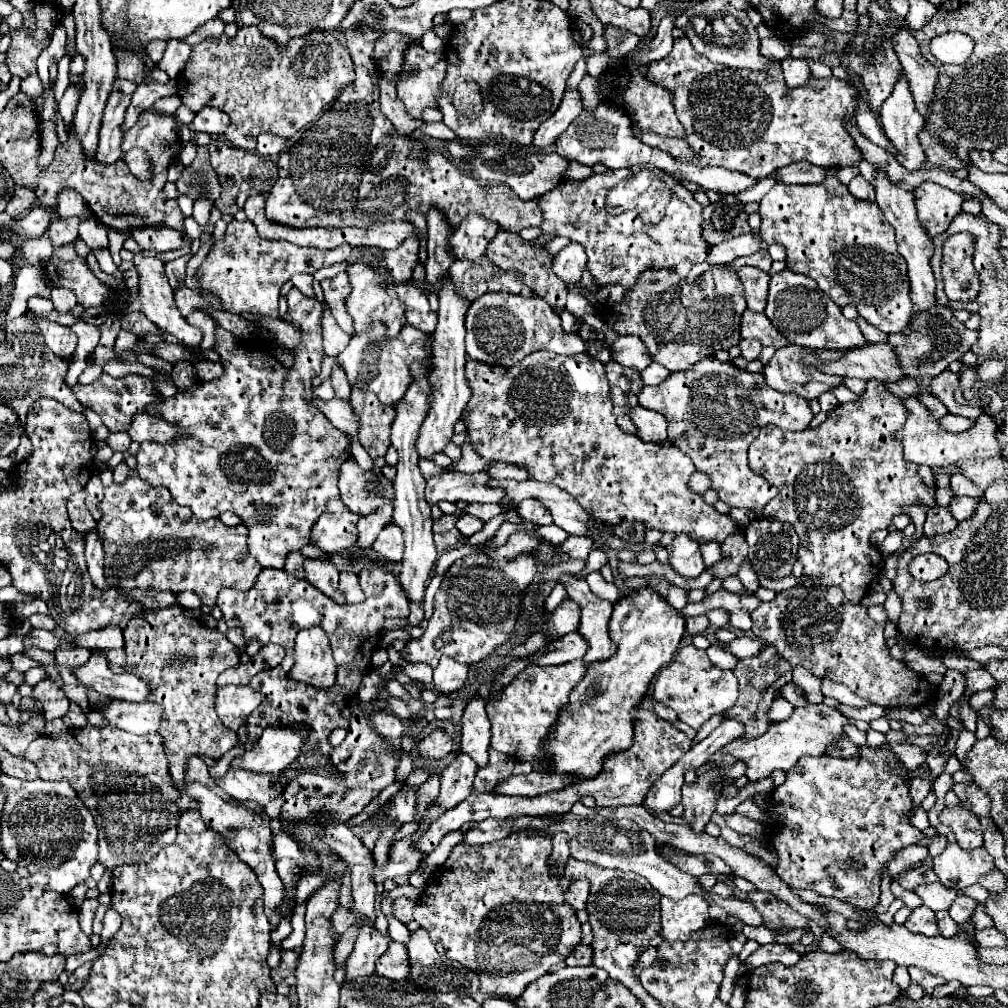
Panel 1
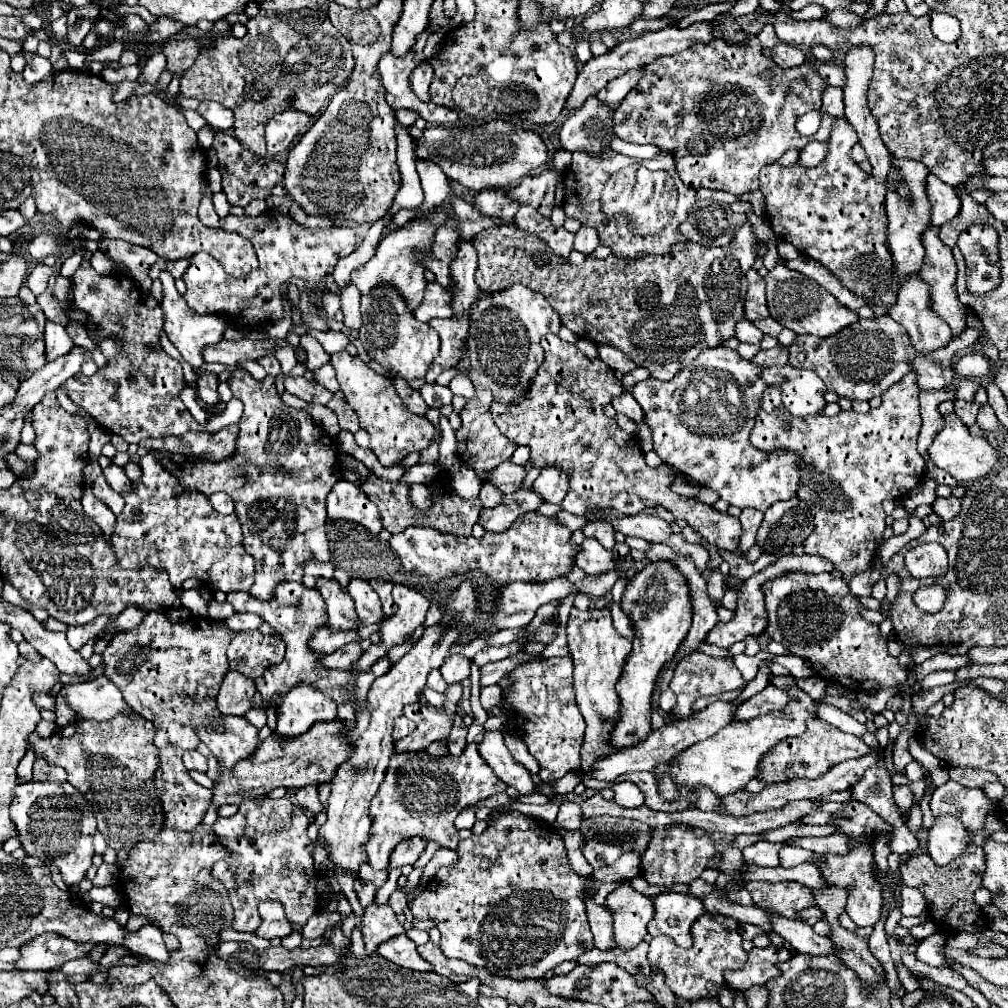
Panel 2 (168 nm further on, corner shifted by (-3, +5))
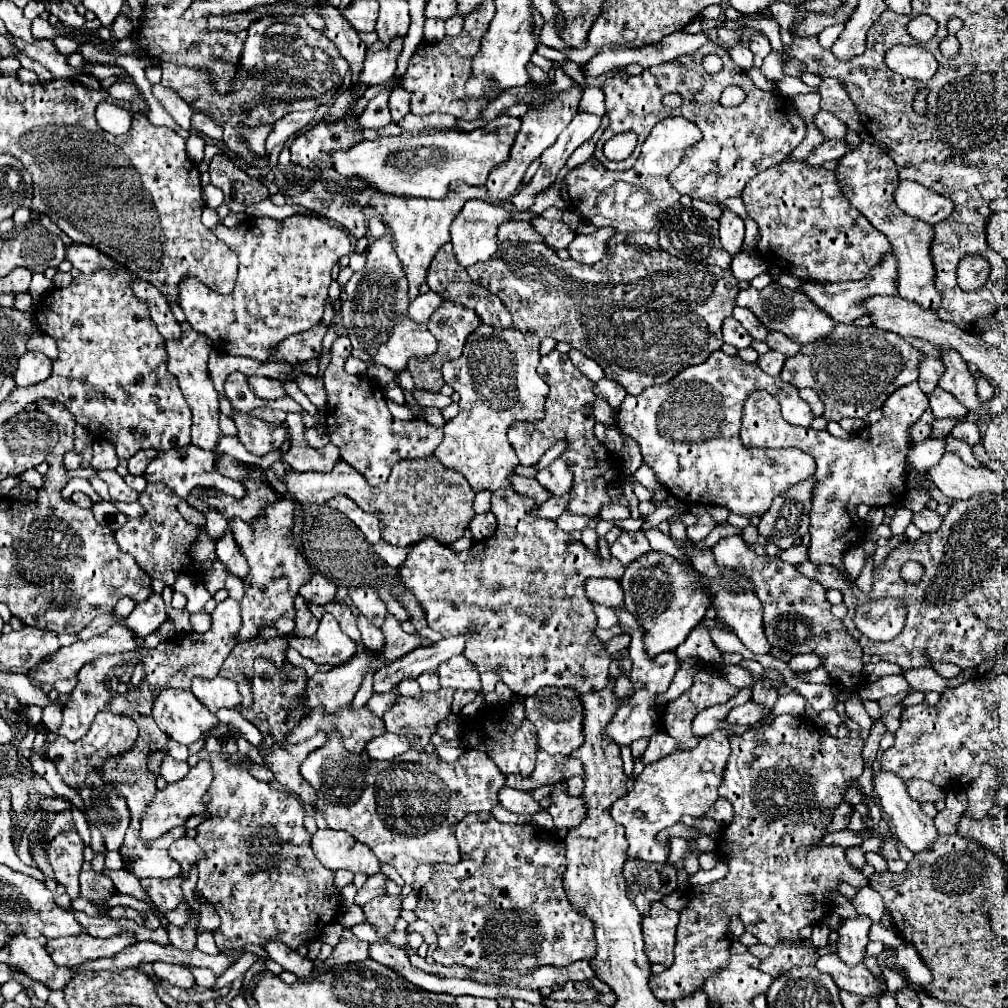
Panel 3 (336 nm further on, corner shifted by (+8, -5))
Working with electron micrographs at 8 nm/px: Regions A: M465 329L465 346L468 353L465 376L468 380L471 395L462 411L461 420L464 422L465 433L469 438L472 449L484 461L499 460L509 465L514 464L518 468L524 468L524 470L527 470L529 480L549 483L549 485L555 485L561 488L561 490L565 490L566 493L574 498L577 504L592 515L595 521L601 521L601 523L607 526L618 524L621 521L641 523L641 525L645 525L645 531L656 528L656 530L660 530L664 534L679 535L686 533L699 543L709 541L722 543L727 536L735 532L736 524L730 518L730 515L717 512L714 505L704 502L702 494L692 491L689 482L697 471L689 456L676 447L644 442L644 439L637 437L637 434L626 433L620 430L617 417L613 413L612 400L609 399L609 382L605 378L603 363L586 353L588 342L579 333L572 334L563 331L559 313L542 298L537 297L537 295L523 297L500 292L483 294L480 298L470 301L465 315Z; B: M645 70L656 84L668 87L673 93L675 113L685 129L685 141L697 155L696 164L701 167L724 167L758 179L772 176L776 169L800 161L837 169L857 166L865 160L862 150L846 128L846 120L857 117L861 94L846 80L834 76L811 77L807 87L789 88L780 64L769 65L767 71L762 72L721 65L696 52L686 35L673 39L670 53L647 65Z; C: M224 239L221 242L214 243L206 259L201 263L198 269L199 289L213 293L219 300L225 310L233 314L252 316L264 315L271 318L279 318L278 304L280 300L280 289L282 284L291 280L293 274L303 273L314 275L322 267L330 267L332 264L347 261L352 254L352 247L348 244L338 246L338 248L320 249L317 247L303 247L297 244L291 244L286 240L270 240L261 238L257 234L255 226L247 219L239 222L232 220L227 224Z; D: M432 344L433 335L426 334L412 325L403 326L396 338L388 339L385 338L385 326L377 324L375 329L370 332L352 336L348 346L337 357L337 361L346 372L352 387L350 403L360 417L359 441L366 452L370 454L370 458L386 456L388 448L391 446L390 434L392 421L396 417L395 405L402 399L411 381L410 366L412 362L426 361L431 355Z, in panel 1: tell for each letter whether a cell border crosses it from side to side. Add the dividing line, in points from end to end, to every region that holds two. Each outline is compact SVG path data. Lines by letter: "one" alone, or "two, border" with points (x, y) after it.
A: two, border (585, 353), (566, 355), (538, 349), (526, 354), (511, 366), (468, 358)
B: one
C: one
D: two, border (352, 387), (370, 390), (382, 403), (394, 407)

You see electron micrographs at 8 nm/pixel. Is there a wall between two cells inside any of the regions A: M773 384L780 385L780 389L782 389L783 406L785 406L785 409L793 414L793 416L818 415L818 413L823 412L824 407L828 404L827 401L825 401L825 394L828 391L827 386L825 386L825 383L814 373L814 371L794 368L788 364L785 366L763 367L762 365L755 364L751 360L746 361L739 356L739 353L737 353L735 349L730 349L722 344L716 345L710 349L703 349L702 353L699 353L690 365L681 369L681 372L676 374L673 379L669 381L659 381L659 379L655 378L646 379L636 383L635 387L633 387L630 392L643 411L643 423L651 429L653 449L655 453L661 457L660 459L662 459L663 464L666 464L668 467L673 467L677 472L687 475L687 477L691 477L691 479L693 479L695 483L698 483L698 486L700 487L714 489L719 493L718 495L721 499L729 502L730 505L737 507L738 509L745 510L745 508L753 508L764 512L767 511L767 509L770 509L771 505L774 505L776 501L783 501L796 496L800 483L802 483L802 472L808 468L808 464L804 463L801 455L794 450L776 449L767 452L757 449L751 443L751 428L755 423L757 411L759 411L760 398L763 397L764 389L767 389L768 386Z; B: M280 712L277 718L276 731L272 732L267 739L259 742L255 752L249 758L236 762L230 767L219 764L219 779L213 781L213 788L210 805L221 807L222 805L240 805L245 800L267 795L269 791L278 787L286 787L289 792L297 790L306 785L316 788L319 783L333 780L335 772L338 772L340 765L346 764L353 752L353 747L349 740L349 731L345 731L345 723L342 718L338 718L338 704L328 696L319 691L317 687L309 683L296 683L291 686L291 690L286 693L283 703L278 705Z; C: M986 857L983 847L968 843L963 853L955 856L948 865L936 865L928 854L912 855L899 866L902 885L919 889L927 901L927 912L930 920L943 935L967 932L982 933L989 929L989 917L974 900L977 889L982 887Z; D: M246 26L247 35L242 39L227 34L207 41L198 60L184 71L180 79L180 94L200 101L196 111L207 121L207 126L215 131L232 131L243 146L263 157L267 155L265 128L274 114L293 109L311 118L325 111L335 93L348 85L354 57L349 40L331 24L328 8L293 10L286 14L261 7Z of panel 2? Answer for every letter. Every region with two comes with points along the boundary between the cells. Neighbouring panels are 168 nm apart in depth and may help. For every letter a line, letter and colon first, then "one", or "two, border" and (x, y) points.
A: one
B: two, border (337, 718), (317, 721), (304, 732), (295, 736), (285, 737), (274, 732)
C: one
D: two, border (200, 102), (202, 100), (214, 100), (226, 106), (233, 115), (232, 130)

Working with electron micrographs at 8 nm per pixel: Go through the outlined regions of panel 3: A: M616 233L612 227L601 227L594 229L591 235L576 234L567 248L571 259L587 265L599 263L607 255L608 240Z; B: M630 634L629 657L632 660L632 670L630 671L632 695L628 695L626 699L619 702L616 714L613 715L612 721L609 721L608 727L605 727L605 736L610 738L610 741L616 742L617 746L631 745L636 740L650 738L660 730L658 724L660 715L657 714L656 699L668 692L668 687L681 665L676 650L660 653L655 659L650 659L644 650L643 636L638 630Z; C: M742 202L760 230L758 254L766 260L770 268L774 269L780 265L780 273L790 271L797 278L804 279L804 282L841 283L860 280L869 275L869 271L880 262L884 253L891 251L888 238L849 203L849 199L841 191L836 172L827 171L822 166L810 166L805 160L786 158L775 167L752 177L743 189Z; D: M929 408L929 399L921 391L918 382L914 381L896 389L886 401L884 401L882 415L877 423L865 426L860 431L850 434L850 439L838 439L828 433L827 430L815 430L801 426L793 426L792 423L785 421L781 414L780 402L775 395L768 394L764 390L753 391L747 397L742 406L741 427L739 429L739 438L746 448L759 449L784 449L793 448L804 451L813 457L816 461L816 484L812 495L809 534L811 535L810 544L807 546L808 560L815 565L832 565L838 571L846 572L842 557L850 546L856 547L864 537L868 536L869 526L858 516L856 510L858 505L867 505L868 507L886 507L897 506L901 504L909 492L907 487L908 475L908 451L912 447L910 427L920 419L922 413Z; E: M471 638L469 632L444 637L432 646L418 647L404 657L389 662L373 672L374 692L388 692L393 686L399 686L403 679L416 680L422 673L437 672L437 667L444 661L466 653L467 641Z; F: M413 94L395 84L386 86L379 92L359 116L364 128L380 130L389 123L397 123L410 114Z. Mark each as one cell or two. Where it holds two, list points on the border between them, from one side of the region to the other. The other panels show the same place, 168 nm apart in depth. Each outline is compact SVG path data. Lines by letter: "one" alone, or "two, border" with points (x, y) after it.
A: one
B: one
C: one
D: one
E: one
F: two, border (396, 85), (390, 91), (387, 101), (392, 121)

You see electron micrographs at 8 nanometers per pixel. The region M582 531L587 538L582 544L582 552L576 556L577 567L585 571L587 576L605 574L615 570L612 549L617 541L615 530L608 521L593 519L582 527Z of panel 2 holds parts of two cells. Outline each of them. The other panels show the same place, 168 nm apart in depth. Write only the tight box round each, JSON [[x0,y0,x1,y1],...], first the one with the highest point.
[[582,519,617,551],[576,538,616,576]]

